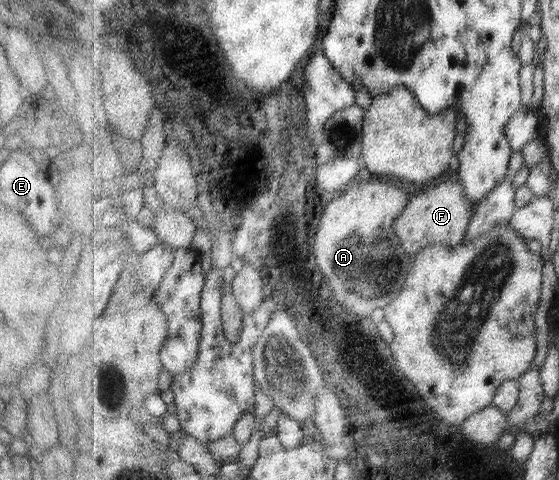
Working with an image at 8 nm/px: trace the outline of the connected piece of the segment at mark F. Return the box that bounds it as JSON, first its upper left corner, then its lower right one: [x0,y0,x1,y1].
[396,178,474,257]

